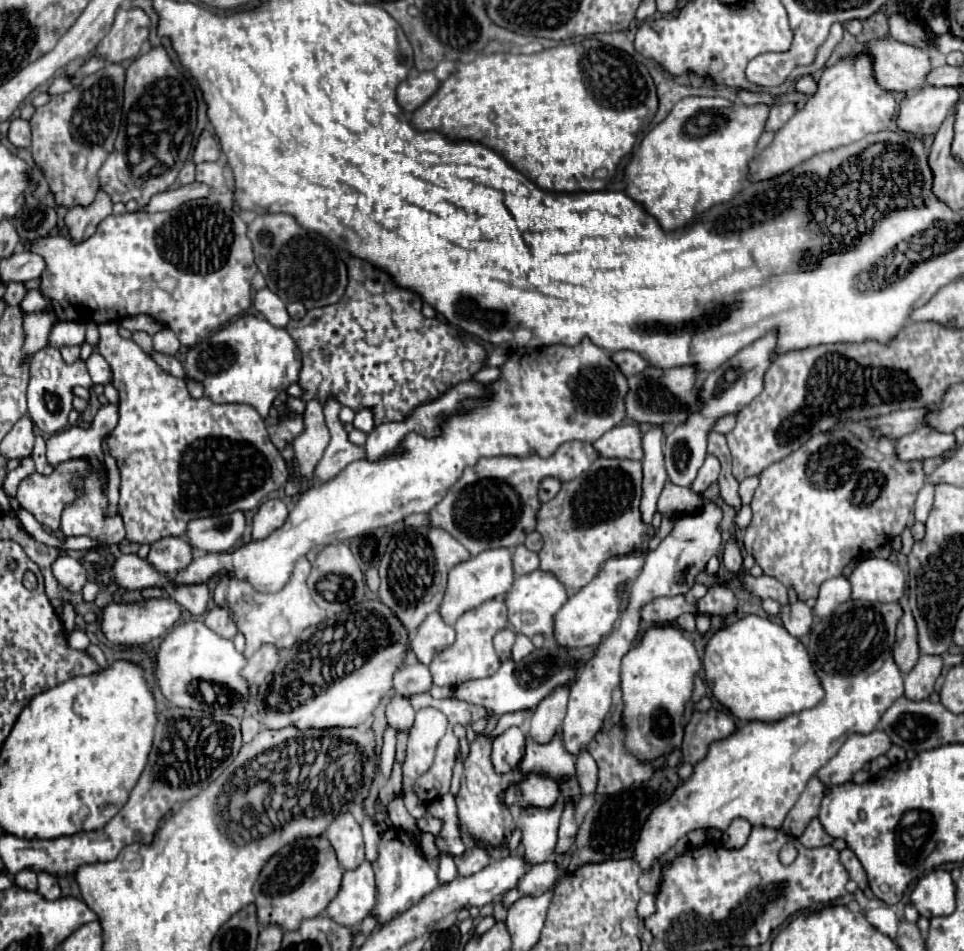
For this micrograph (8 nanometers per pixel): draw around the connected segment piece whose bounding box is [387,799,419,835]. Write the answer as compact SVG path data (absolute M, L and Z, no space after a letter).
M393 799L393 801L389 803L389 807L387 807L387 813L389 813L389 819L393 821L393 825L395 825L395 827L399 827L399 829L407 831L409 835L417 835L417 833L419 833L417 825L415 825L415 819L407 813L407 809L405 809L403 801Z

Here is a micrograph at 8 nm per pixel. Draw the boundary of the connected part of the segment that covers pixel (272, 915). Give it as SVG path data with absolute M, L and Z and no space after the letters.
M325 835L297 839L279 849L263 867L255 887L257 919L261 925L277 923L285 931L295 931L303 919L321 915L331 899L339 893L343 867L339 867L335 849L327 843Z

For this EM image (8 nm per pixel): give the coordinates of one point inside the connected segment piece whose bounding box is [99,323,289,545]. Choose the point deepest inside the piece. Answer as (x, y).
(176, 454)

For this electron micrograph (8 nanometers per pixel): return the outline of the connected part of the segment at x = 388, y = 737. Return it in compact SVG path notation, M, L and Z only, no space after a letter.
M387 725L385 733L383 733L383 749L381 749L381 773L385 777L391 775L391 767L395 761L395 735L397 735L397 731Z

